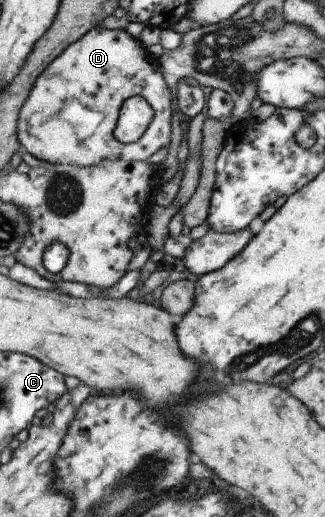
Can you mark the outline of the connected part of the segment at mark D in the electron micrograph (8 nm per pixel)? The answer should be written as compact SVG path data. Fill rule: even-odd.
M94 28L92 32L88 32L88 36L72 44L40 76L32 96L20 115L19 139L21 144L36 158L50 162L50 164L76 164L76 166L93 167L114 160L133 163L145 161L150 156L154 156L156 152L160 152L161 148L168 148L172 144L172 138L174 138L172 95L172 88L164 76L163 68L160 68L158 59L154 58L148 47L144 47L138 38L134 38L125 29ZM56 88L66 88L66 92L62 92L60 96L52 96ZM137 96L143 96L148 100L156 111L156 116L142 140L135 143L123 143L116 138L115 133L119 125L119 117L122 116L126 102Z

